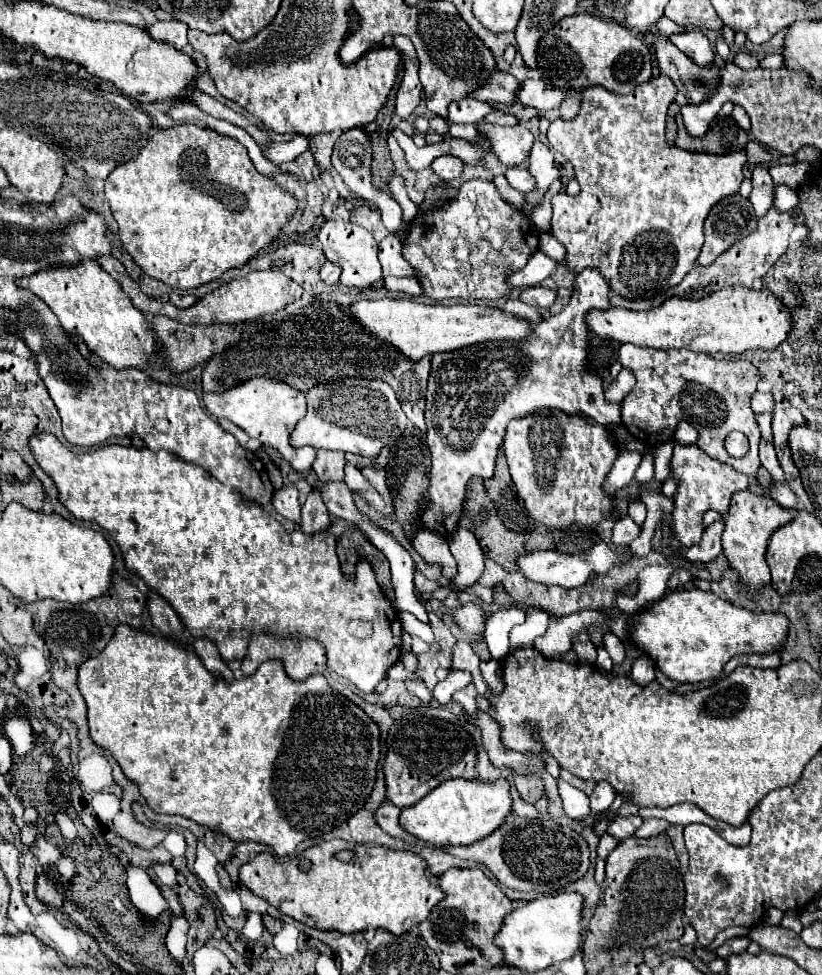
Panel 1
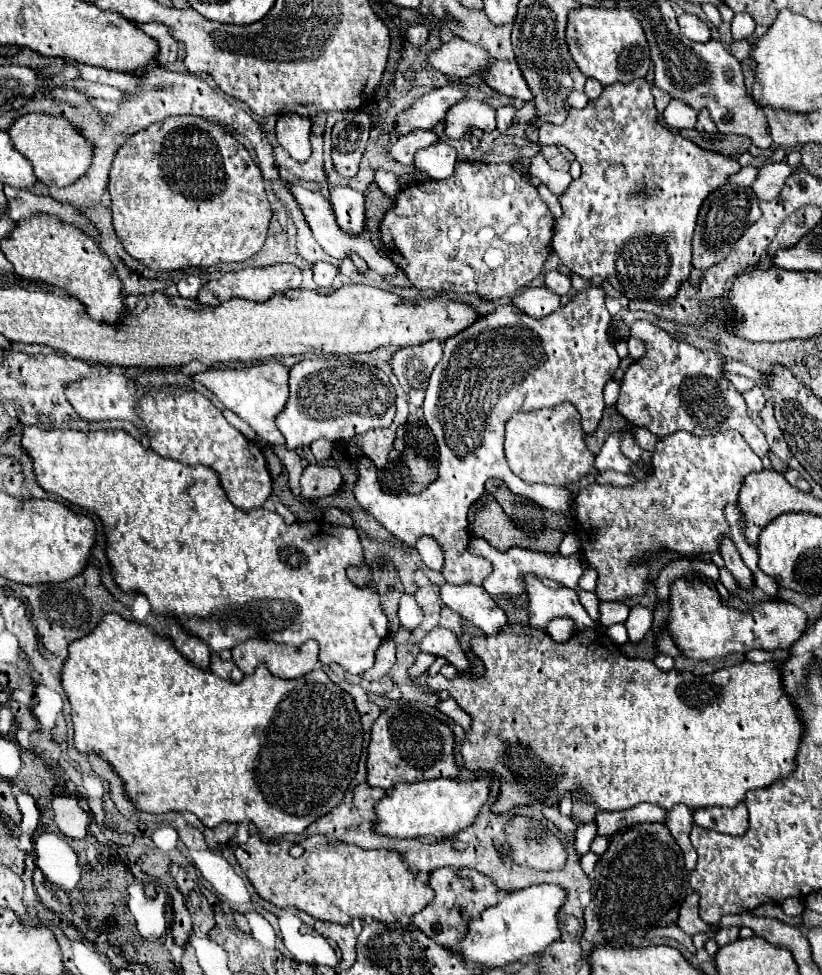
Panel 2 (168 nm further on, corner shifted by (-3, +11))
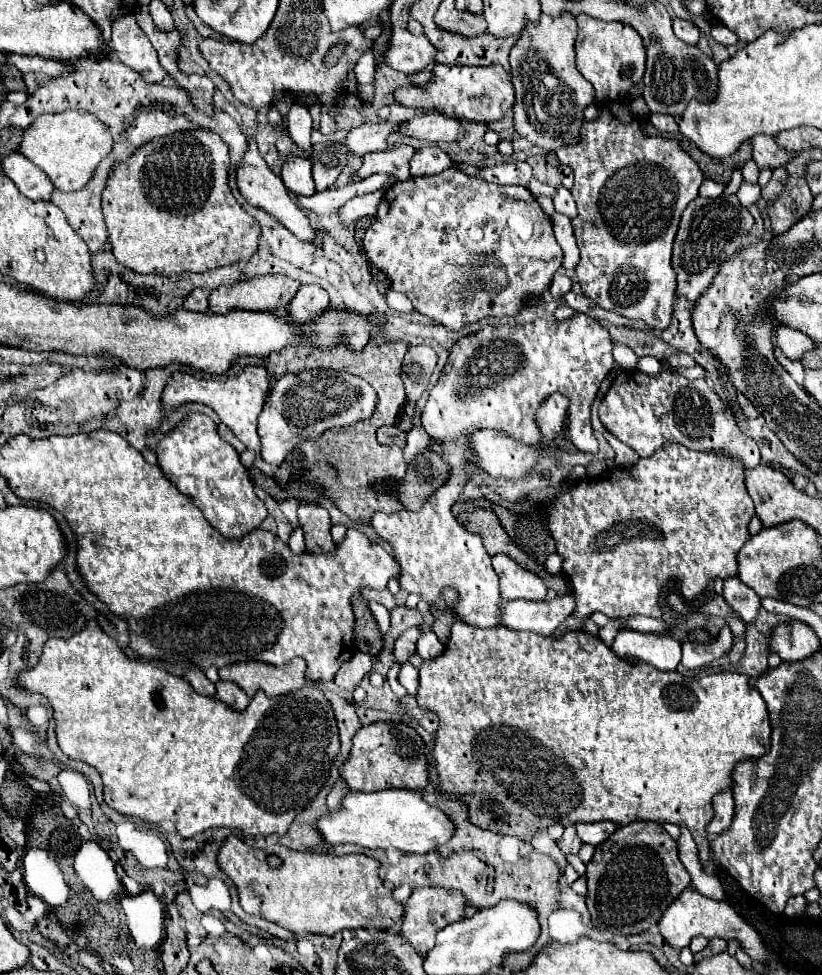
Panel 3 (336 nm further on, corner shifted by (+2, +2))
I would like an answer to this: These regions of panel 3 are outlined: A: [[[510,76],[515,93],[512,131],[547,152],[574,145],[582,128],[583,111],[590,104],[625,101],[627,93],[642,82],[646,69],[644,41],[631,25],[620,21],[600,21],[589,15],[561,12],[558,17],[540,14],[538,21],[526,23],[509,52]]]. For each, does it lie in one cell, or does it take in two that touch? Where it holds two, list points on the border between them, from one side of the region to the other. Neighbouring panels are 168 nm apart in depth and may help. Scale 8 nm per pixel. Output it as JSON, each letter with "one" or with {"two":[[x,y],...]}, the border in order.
{"A":{"two":[[576,16],[577,32],[573,44],[575,65],[578,72],[593,87],[595,100]]}}

